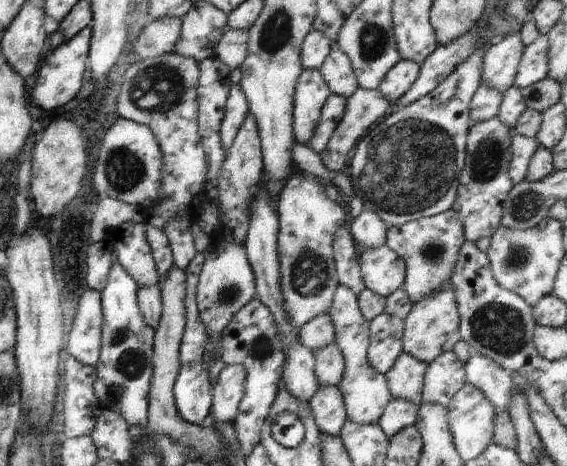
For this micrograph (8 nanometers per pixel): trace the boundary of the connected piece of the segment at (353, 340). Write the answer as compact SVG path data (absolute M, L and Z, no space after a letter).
M339 283L328 313L335 329L334 339L345 359L344 373L338 387L343 395L347 420L357 424L377 424L392 396L387 379L369 364L367 353L371 341L370 322L361 314L358 295L348 286Z

